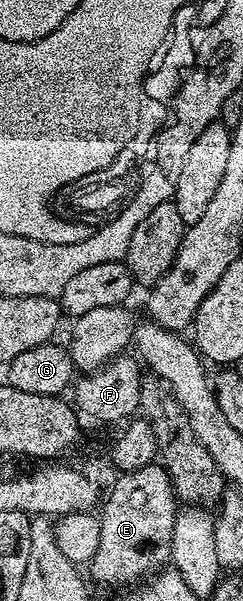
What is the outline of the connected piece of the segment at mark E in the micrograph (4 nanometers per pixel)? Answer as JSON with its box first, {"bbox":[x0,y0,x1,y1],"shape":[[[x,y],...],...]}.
{"bbox":[89,462,177,585],"shape":[[[152,462],[116,477],[111,493],[102,501],[103,512],[98,513],[101,543],[89,565],[90,579],[99,584],[134,585],[158,573],[170,561],[177,499],[172,478],[162,463]]]}

